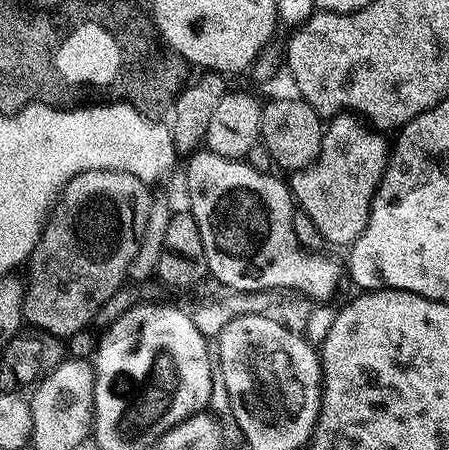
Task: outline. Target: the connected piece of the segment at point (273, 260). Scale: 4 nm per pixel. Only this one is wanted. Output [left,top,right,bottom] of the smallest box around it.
[186,149,340,303]

